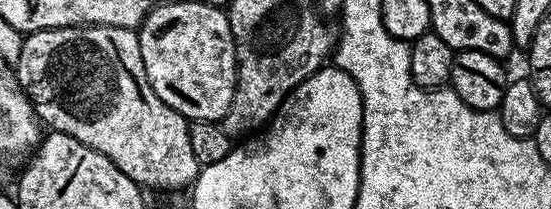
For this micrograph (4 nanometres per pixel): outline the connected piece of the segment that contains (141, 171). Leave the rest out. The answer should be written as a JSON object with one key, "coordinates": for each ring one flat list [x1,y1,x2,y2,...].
{"coordinates":[[77,25,63,29,45,29,27,33,22,38,16,62,18,84,34,104,34,112,43,126,56,133,72,135,80,143,100,151,128,179,150,189,182,189,197,181,200,166,192,155,187,118,168,107,152,91,140,59,140,43,135,30,103,25]]}

